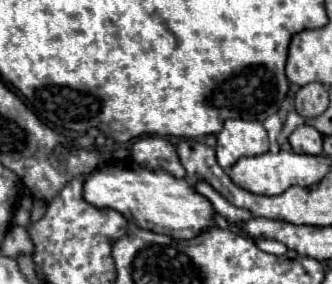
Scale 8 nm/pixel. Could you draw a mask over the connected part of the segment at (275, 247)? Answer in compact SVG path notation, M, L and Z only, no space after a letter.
M254 239L258 248L263 250L264 252L280 256L287 252L287 247L281 242L275 242L275 240L271 239Z

